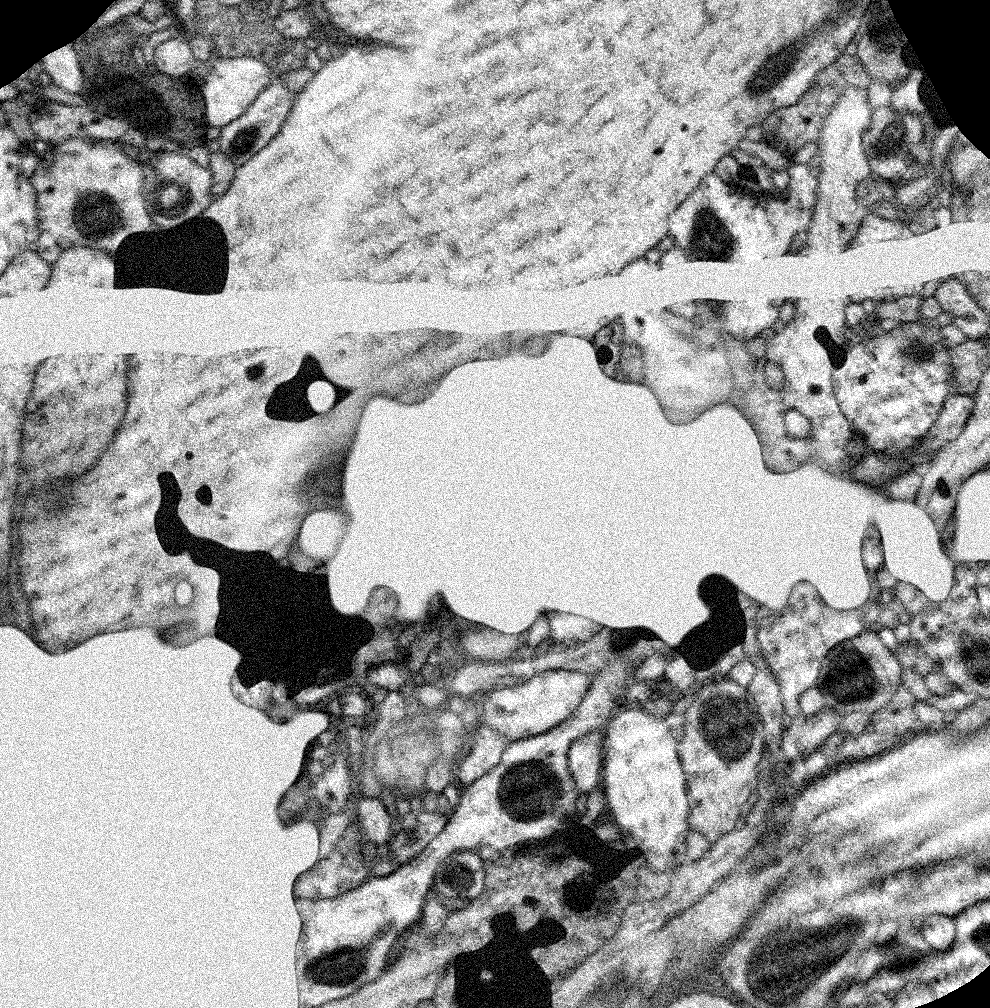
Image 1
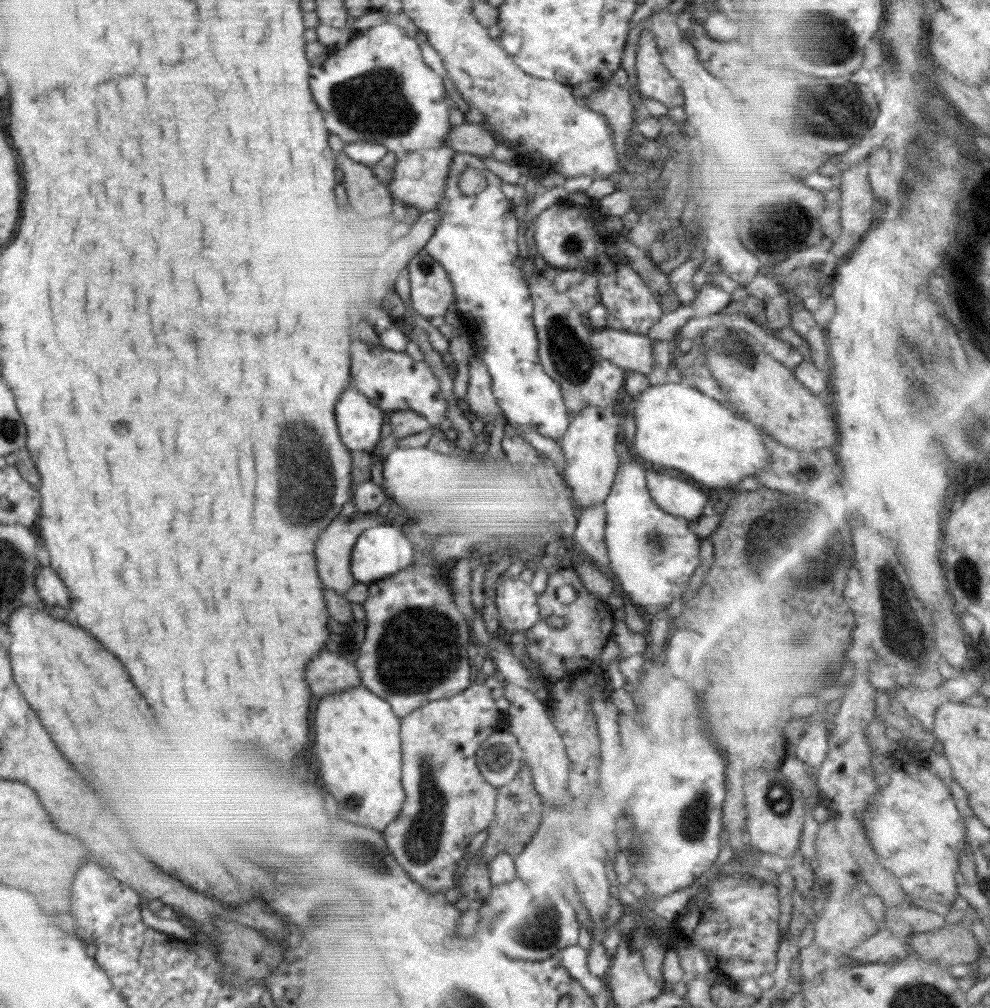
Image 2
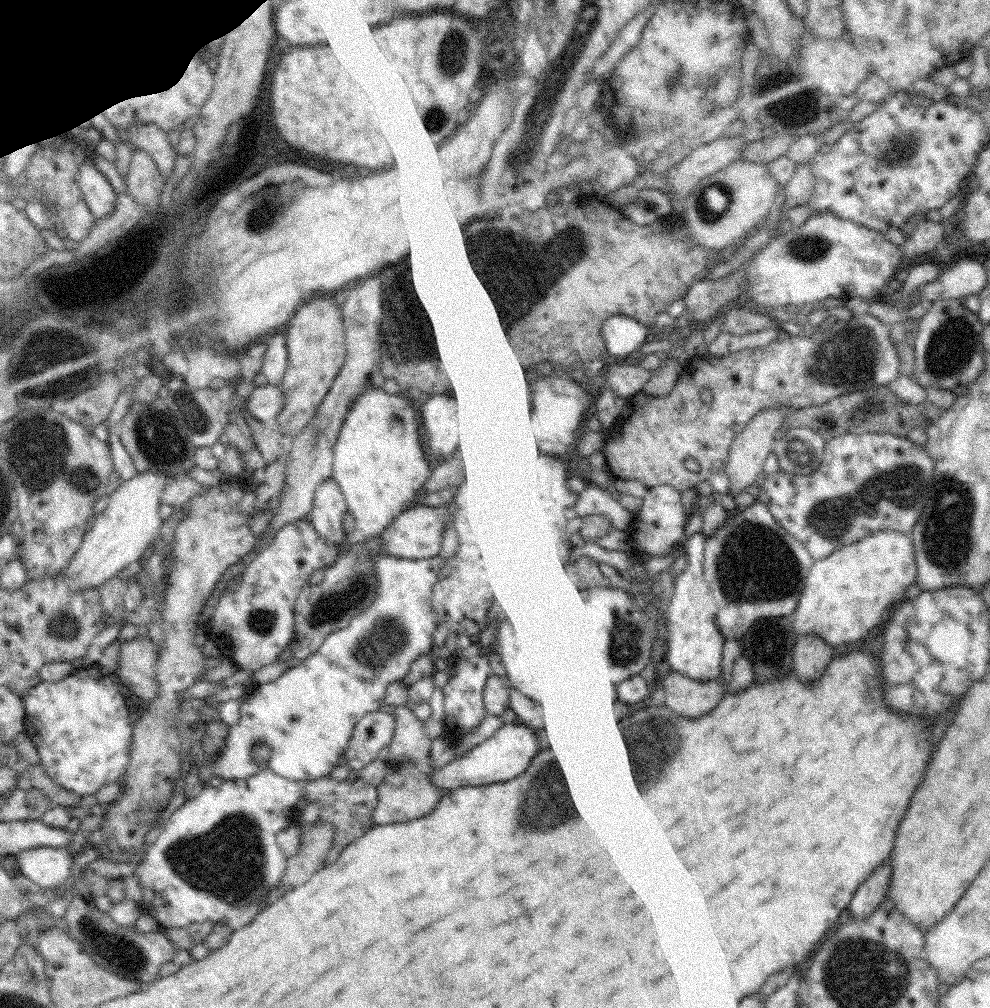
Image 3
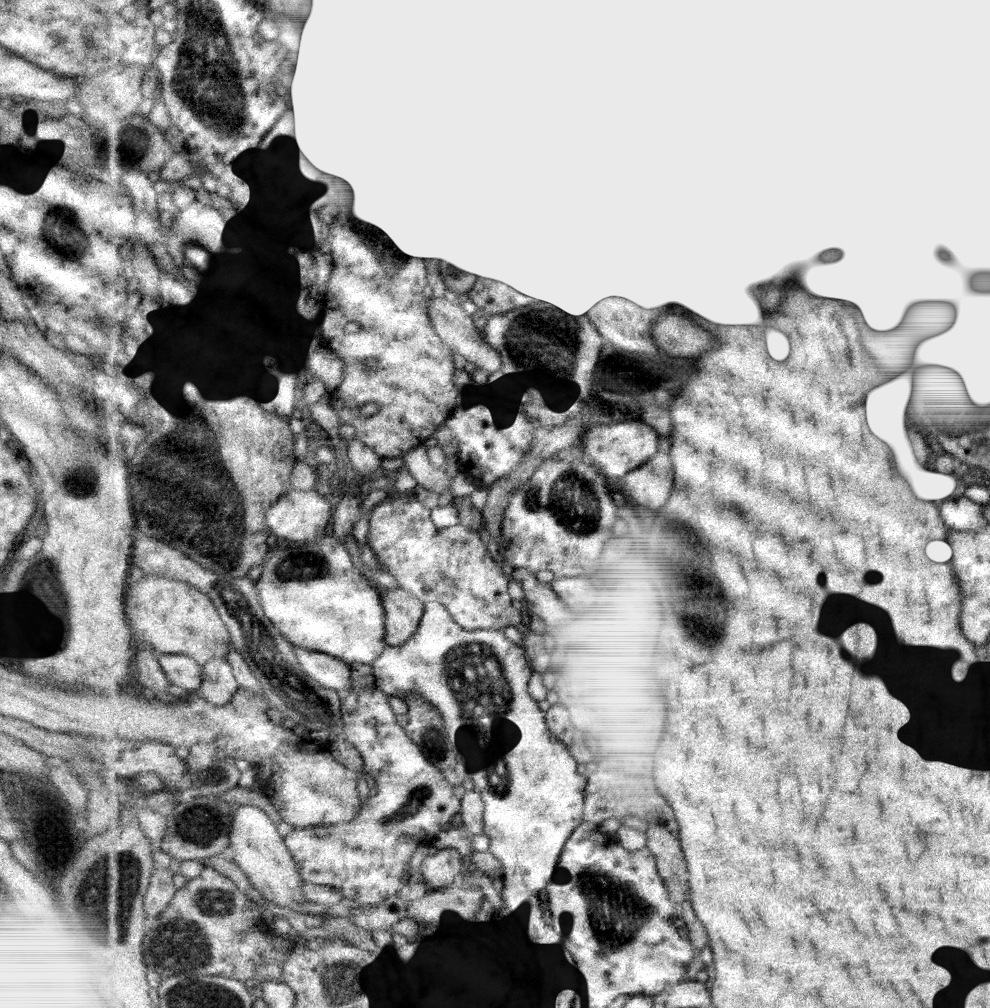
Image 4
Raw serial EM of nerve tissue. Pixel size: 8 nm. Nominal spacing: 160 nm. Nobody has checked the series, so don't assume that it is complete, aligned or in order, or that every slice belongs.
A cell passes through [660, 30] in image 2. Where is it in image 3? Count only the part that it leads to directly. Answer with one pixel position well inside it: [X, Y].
[125, 534]

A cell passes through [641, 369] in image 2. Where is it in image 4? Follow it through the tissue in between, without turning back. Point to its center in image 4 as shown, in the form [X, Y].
[333, 674]

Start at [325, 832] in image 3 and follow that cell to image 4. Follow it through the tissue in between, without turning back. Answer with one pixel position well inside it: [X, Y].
[672, 864]

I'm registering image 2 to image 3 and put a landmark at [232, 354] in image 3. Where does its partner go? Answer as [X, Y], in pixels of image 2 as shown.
[832, 336]

